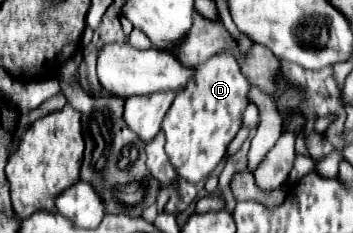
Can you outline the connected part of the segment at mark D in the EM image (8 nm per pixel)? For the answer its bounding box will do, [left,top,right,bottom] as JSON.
[162,53,250,183]

